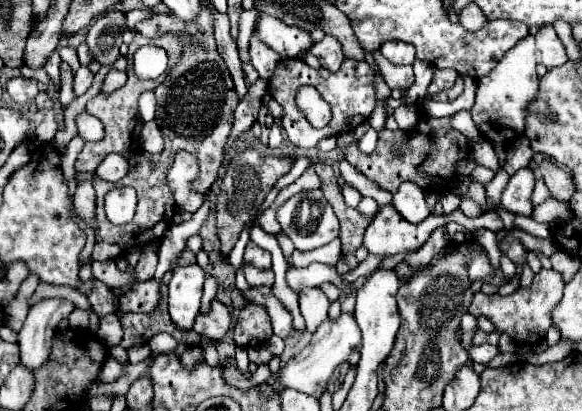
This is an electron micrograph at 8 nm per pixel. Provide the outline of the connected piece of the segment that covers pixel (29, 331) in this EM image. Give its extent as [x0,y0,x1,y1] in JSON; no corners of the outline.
[19,298,77,370]

